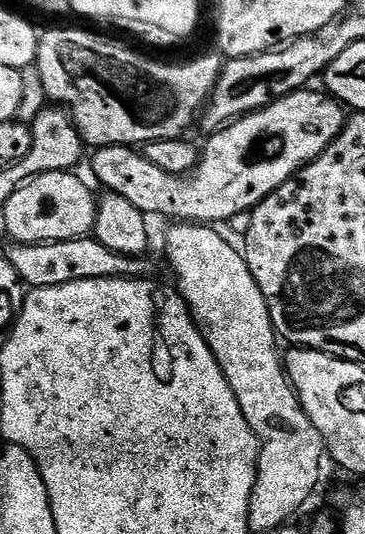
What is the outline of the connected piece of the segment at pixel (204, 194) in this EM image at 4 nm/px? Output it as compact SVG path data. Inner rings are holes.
M303 88L294 94L284 96L280 100L276 100L272 104L268 104L263 110L258 110L255 114L246 114L242 118L238 118L235 122L228 126L222 127L217 134L209 135L206 150L201 151L196 169L189 176L180 174L170 174L164 168L156 168L156 164L152 164L152 160L148 160L145 153L139 152L132 146L100 146L93 151L94 159L91 160L90 166L94 169L94 178L100 185L111 194L119 194L124 196L124 200L129 200L131 204L136 204L136 208L140 208L142 213L147 216L153 214L163 214L166 218L174 218L179 223L193 222L195 224L219 224L218 222L226 222L229 218L234 218L237 214L245 215L247 212L253 211L255 206L259 206L272 192L276 192L276 188L280 188L280 184L284 184L298 170L304 169L312 160L316 160L323 154L326 149L332 144L332 140L336 140L336 136L340 133L343 126L346 125L348 117L347 111L344 109L341 102L337 98L331 98L329 93L321 92L317 94L314 88Z

